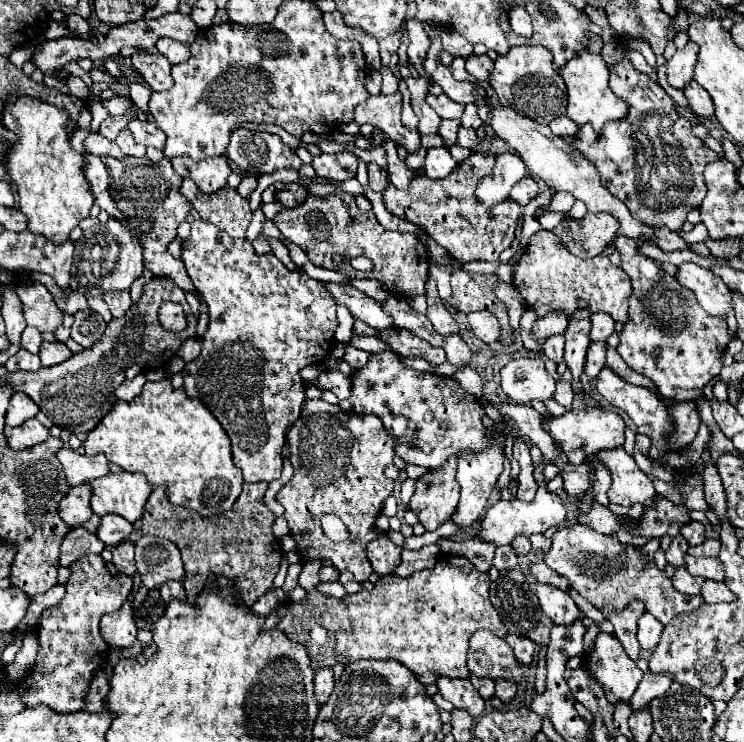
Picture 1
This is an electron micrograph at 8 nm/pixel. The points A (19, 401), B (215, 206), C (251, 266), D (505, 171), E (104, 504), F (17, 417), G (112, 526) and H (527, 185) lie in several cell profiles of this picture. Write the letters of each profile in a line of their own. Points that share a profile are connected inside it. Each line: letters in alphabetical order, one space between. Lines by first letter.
A F
B
C
D
E
G
H

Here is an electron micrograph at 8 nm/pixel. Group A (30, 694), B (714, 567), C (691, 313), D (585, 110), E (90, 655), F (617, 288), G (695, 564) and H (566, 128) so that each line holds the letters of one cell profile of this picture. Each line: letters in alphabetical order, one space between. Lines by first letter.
A E
B G
C
D
F
H

